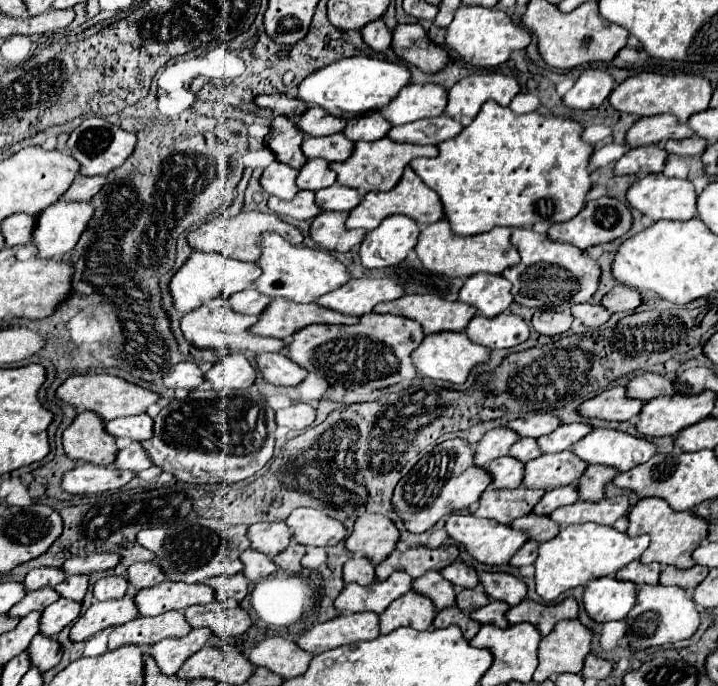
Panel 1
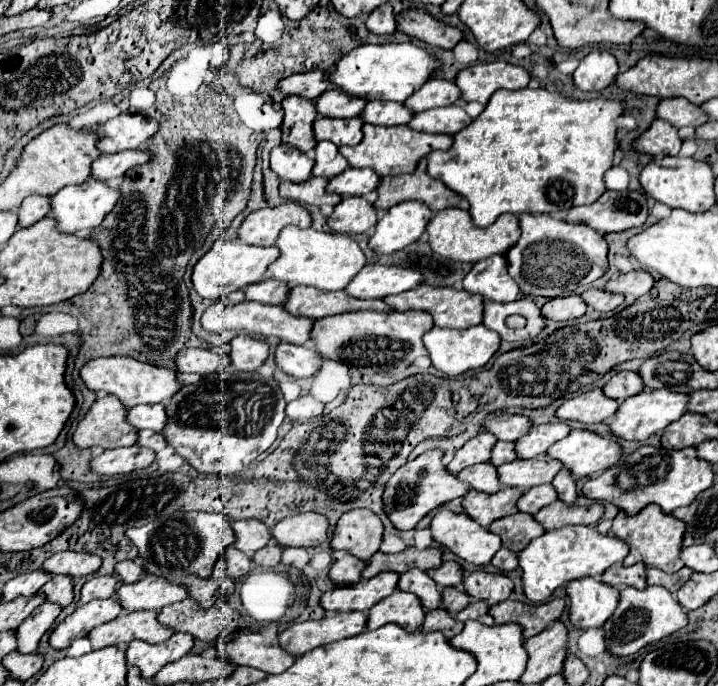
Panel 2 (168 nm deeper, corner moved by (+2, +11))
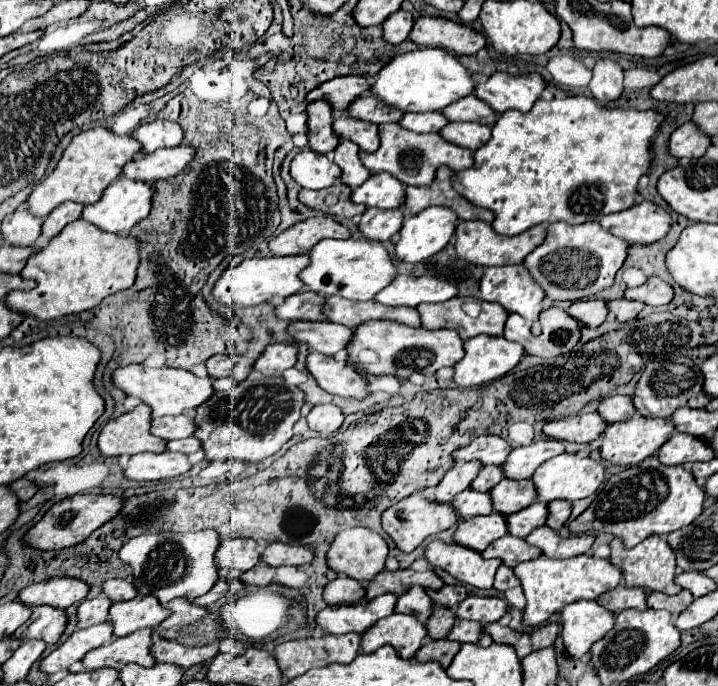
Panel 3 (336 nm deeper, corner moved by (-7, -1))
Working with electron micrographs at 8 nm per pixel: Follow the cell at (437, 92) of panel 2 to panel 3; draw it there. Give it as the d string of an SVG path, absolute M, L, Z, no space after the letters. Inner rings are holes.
M473 94L449 104L449 108L445 108L443 112L451 122L467 120L467 122L479 122L479 124L487 124L487 126L493 126L495 120L499 118L499 114L487 102L479 100Z

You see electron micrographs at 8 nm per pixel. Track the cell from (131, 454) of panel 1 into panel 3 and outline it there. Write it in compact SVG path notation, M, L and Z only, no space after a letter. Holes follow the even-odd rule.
M191 436L191 438L183 438L183 440L173 440L167 444L167 450L171 452L183 452L183 454L193 454L197 450L201 450L201 442Z

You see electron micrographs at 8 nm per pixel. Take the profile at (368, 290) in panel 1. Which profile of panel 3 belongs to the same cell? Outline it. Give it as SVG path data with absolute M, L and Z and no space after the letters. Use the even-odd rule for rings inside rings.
M397 276L375 300L385 306L419 306L423 302L451 300L457 292L457 286L435 276Z

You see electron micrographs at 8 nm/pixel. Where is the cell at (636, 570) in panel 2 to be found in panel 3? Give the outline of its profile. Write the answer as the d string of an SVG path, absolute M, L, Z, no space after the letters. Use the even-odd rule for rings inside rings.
M619 584L617 588L605 592L605 596L599 596L597 602L611 610L613 614L621 612L621 610L627 610L627 608L635 608L635 610L645 610L647 604L645 604L645 590L643 588L625 588L623 584Z

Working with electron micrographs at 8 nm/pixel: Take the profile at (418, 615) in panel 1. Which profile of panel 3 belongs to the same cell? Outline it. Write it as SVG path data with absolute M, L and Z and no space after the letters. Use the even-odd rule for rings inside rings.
M391 614L379 620L361 636L361 652L371 654L377 648L389 644L395 648L397 656L411 660L421 648L425 638L425 626L409 614Z

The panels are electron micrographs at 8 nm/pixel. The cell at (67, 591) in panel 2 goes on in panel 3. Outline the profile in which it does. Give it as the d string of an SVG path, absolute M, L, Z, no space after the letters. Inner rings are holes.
M33 608L31 618L13 634L13 638L27 638L27 640L43 640L47 646L59 642L61 632L67 624L65 612L57 612L57 608Z

